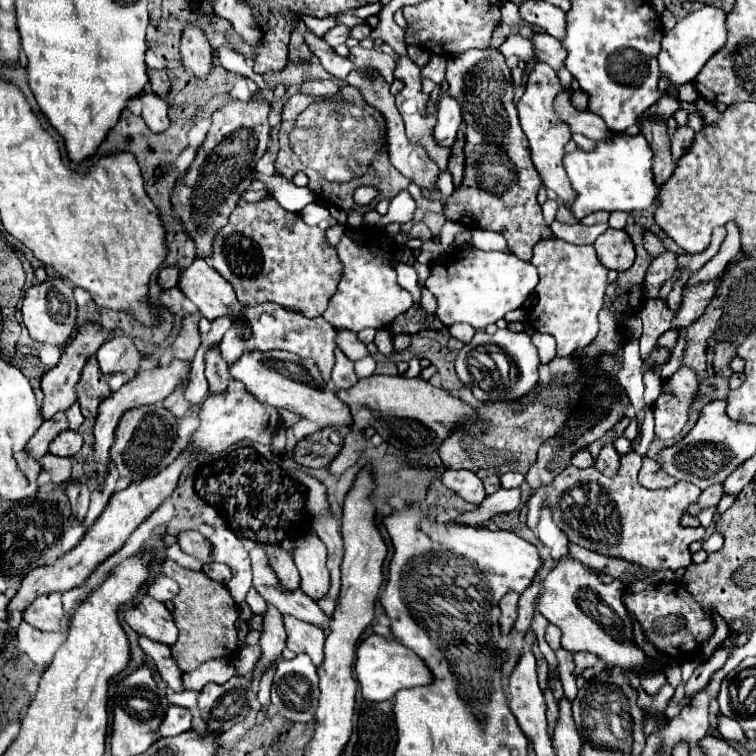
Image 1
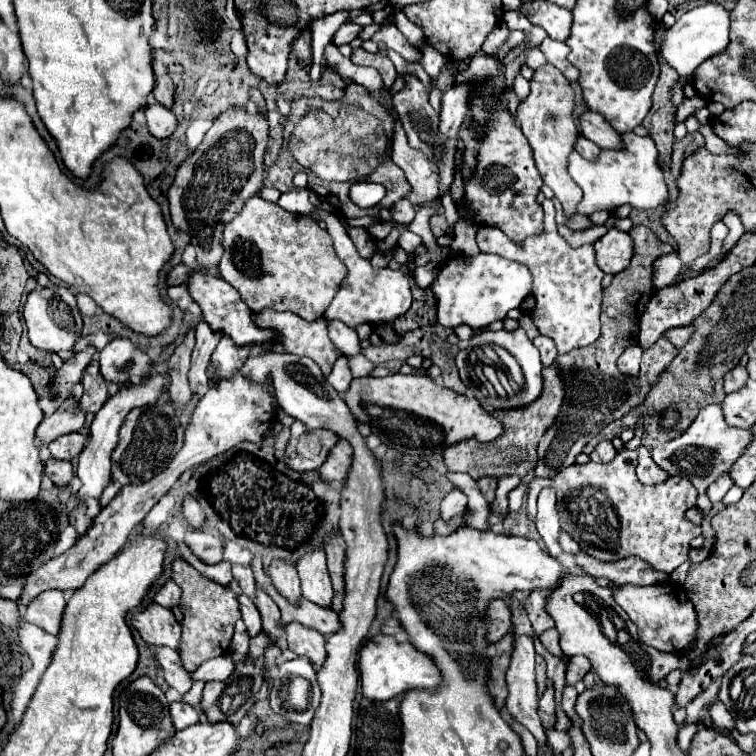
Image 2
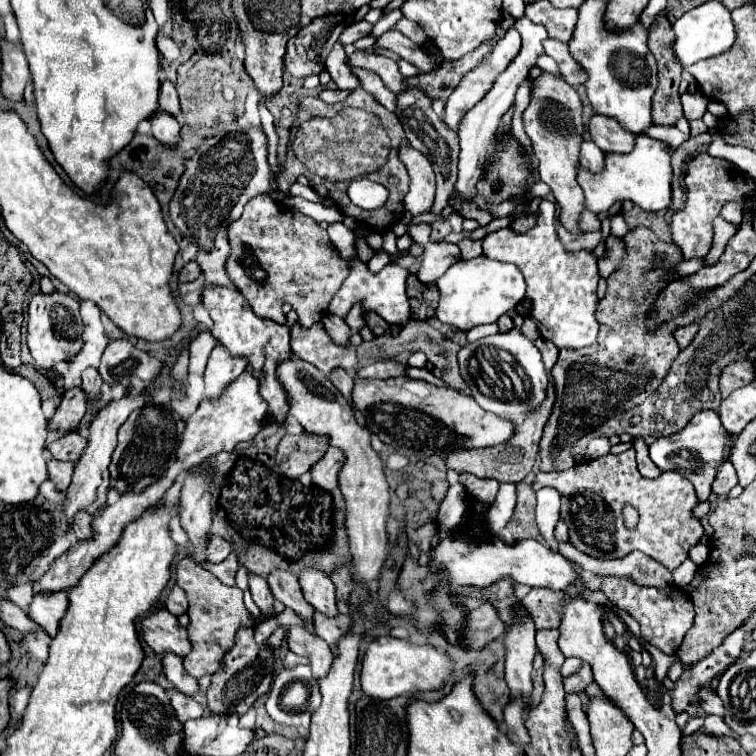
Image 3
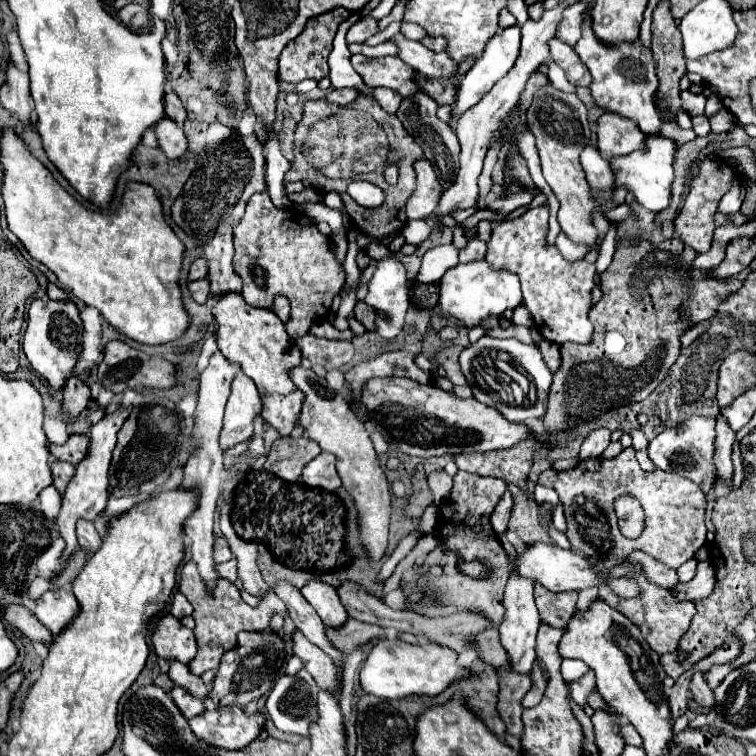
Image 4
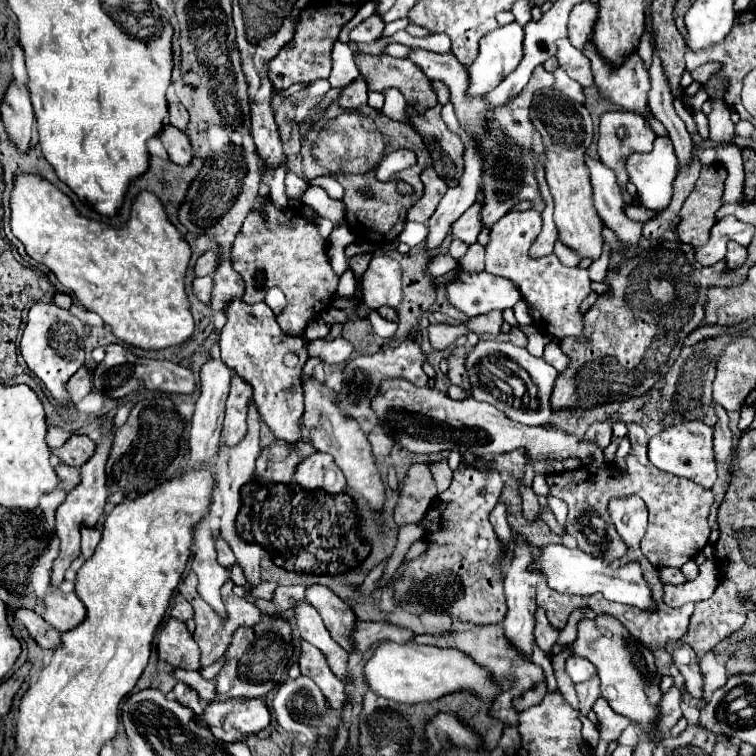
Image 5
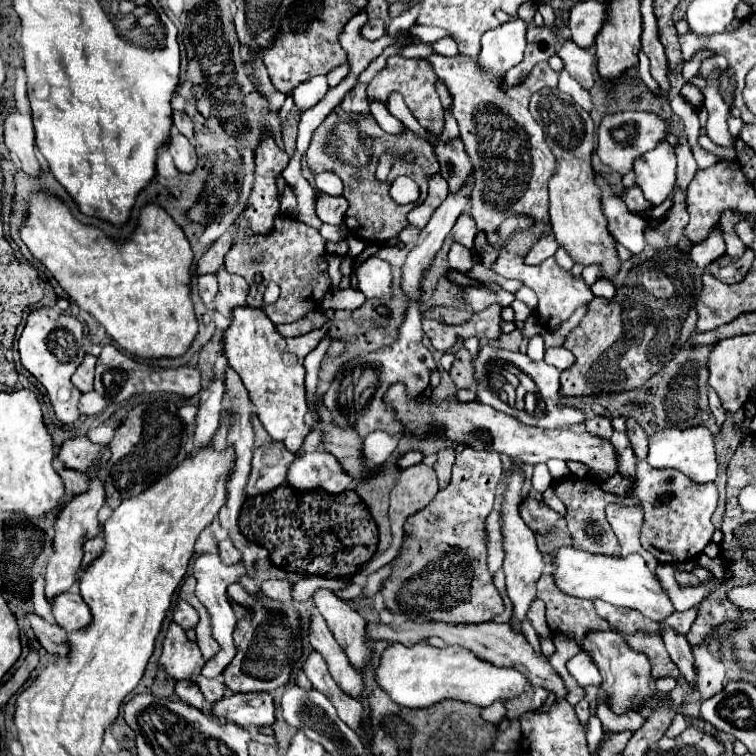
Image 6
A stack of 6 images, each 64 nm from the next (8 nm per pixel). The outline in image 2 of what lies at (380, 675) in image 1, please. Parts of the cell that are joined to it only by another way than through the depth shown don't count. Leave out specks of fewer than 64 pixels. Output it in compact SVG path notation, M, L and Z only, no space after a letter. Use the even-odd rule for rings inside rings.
M376 634L368 638L360 650L358 670L362 694L370 700L392 700L406 690L412 688L434 690L440 684L440 670L434 666L434 662L426 654L418 652L406 638L396 636Z

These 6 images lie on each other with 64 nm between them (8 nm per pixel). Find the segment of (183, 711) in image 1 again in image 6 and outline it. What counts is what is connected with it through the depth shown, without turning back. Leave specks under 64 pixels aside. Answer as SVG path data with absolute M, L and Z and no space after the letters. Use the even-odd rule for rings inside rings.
M178 680L176 682L176 694L178 694L178 698L182 702L186 702L186 704L198 708L198 710L204 704L204 696L202 696L202 692L198 690L198 686L192 680Z

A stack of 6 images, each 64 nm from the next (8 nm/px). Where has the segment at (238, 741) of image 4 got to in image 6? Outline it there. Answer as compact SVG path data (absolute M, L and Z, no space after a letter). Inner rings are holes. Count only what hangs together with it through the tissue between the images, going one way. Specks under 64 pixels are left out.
M270 692L230 694L214 704L210 710L214 718L224 718L240 728L274 724L274 698Z

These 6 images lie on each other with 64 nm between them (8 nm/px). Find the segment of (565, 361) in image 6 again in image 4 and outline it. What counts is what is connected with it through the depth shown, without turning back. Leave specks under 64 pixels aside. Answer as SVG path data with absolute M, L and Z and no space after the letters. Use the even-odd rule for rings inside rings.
M542 340L542 342L538 342L538 348L540 348L542 356L544 356L546 366L554 372L560 366L560 346L554 346L548 340Z

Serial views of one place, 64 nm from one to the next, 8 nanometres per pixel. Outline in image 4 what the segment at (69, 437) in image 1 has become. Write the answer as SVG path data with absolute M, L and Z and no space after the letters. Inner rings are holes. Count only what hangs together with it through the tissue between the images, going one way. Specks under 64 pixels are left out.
M70 436L64 444L50 444L50 452L62 460L62 462L70 462L70 464L78 464L86 454L88 454L88 436Z

